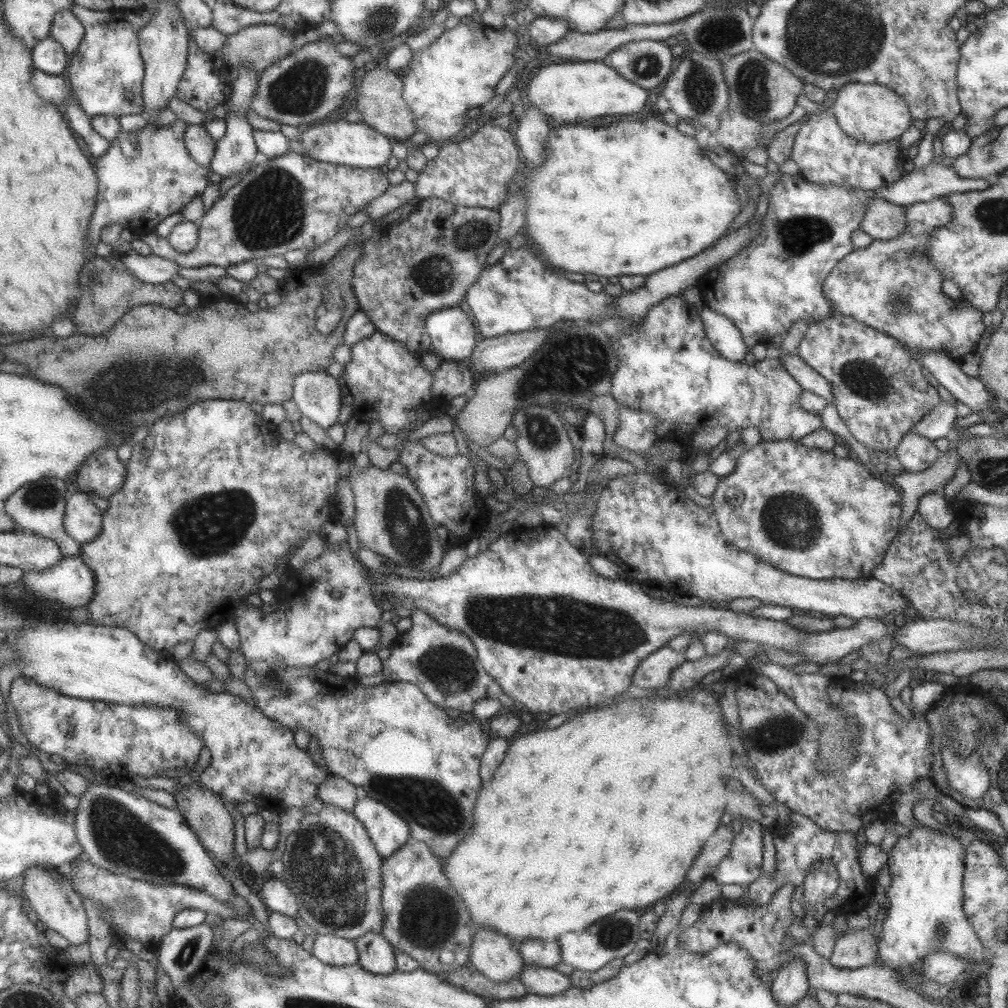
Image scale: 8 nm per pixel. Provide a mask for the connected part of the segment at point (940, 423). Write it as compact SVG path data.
M941 401L934 410L931 410L918 424L913 426L911 433L932 441L938 440L938 438L949 438L958 417L955 404Z

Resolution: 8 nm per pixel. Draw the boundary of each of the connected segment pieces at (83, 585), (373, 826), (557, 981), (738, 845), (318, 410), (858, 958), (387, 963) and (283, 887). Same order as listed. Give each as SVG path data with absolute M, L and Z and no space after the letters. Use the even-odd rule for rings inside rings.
M77 556L64 557L46 570L25 571L21 584L38 598L59 602L69 610L84 607L95 595L94 571Z
M372 797L357 800L351 810L366 827L380 857L390 857L411 838L409 822L389 806Z
M526 965L518 977L526 986L528 993L544 996L558 994L572 987L570 977L554 969L554 967Z
M746 818L741 830L735 834L732 849L724 860L720 861L717 869L710 874L709 878L718 884L740 884L747 888L749 884L763 873L764 837L763 826L754 819Z
M324 371L304 372L296 376L292 400L302 416L307 416L327 430L337 423L342 391L334 376Z
M853 928L838 937L829 961L840 969L855 969L873 964L878 956L877 938L870 930Z
M364 933L355 940L359 965L372 974L392 974L397 970L395 948L381 933Z
M262 878L259 886L257 893L270 913L278 912L292 919L299 916L297 898L282 878Z

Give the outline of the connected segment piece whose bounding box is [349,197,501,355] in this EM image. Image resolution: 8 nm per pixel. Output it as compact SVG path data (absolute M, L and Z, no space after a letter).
M436 197L421 199L419 209L404 222L380 231L379 242L362 242L362 255L349 282L360 311L370 317L378 331L401 342L411 353L432 352L431 336L426 330L427 316L438 310L459 307L465 300L470 286L485 270L488 254L496 246L500 221L496 209L460 206Z

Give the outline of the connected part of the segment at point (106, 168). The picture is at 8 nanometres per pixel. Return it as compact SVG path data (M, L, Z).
M177 117L172 126L158 126L149 122L144 128L133 133L121 130L111 142L110 148L100 158L95 157L99 181L97 203L88 226L90 247L95 248L101 242L101 231L110 223L118 223L123 229L129 229L136 238L153 234L158 223L166 216L181 212L194 196L202 195L209 185L206 175L211 170L209 166L198 164L190 156L184 140L187 126L185 121Z

